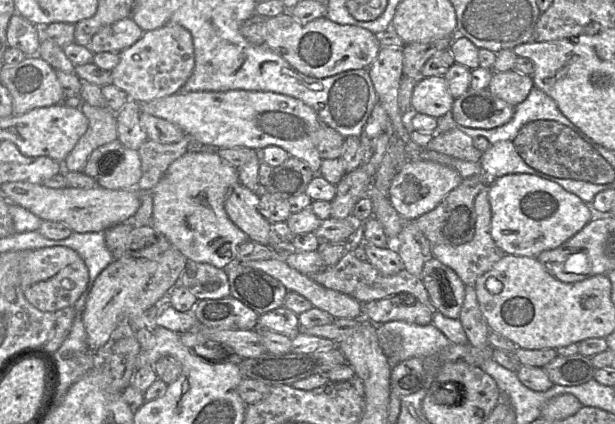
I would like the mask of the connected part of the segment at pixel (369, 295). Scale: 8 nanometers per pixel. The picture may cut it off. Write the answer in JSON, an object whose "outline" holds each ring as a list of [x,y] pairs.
{"outline":[[[353,251],[346,252],[334,266],[326,267],[324,270],[310,275],[310,277],[325,288],[349,295],[361,304],[391,297],[399,293],[407,293],[412,294],[432,312],[437,311],[431,303],[428,292],[419,277],[409,273],[406,269],[392,276],[384,276],[369,261],[357,259]]]}

